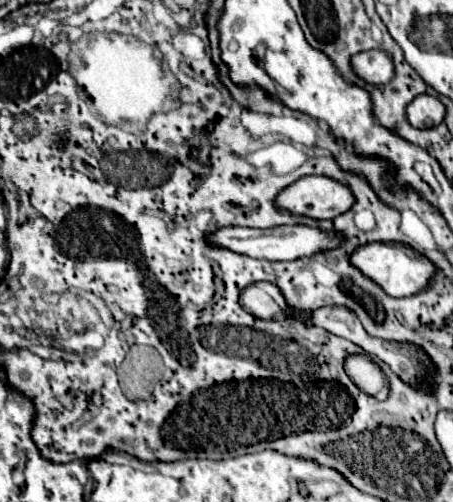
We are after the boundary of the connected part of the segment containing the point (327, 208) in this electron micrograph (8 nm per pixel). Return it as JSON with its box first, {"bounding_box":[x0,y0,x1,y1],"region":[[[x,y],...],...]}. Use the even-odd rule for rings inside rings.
{"bounding_box":[277,177,355,219],"region":[[[301,177],[279,193],[277,205],[293,215],[309,215],[313,219],[333,219],[355,205],[355,195],[345,183],[331,177]]]}

